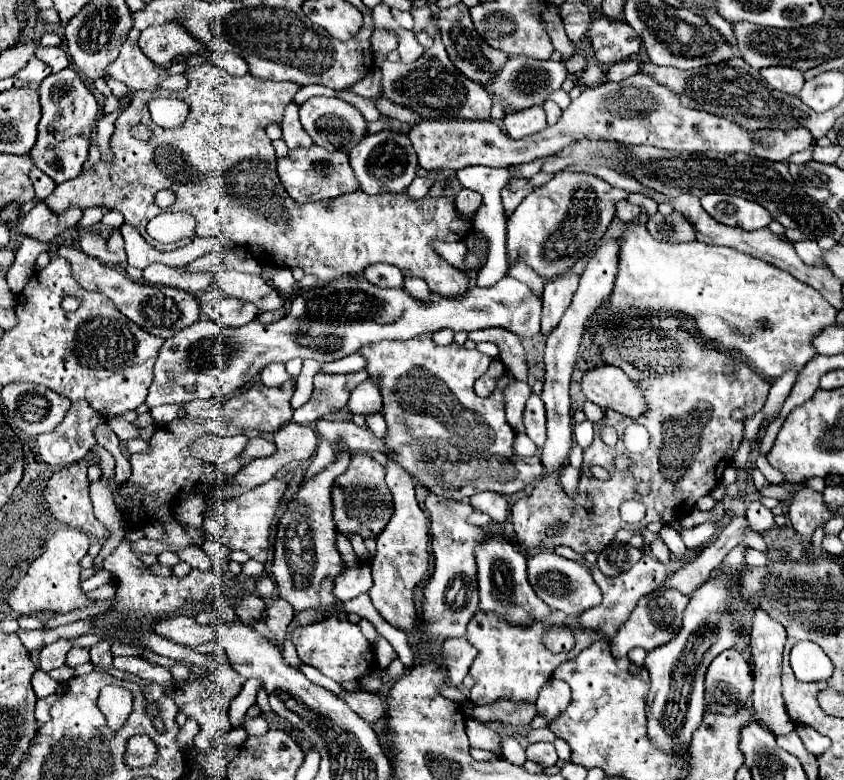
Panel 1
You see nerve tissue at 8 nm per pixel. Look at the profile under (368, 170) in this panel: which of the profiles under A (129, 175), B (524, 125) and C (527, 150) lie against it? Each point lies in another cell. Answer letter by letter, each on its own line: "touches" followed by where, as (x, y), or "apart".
A: touches (380, 193)
B: apart
C: touches (413, 149)

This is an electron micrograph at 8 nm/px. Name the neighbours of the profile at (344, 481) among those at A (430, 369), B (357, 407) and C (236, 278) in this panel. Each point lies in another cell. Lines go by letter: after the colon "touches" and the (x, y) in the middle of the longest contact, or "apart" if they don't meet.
A: touches (361, 450)
B: apart
C: apart

